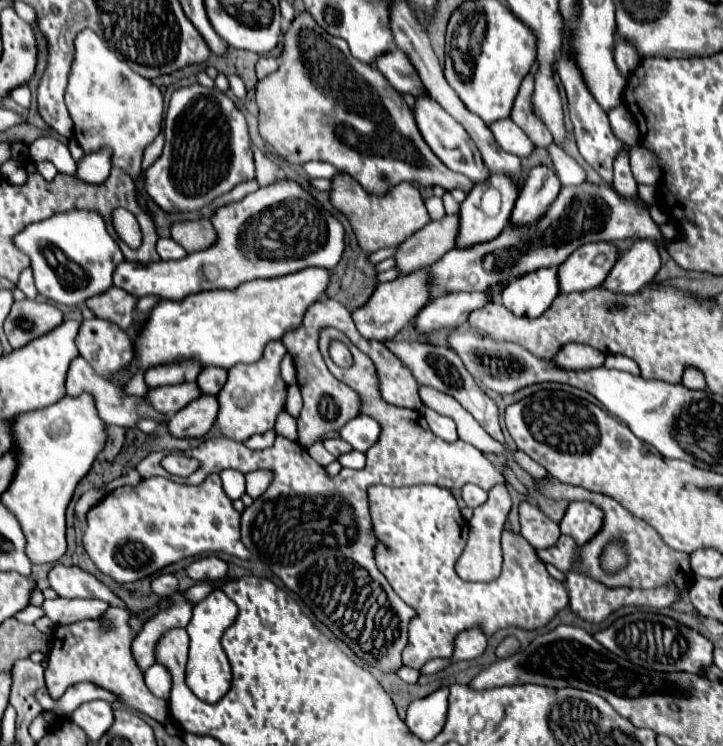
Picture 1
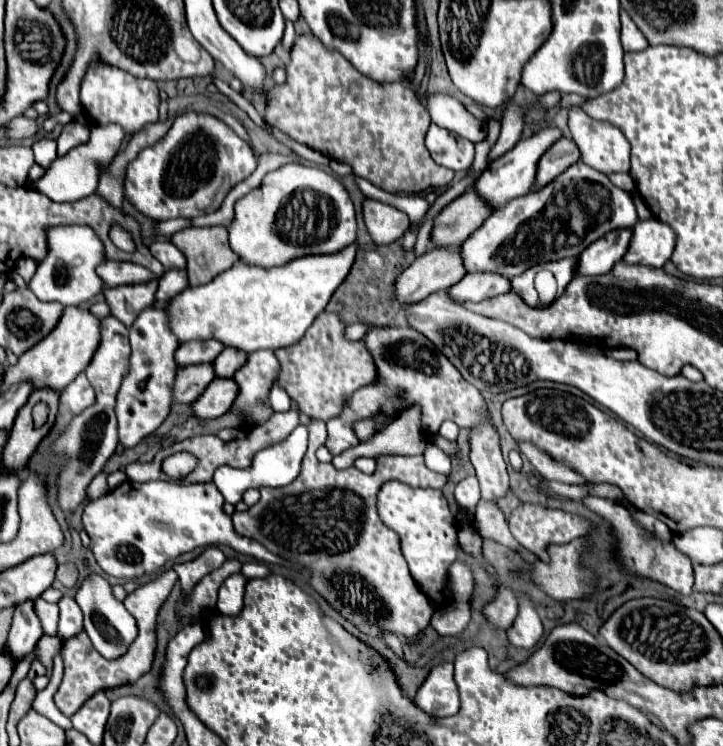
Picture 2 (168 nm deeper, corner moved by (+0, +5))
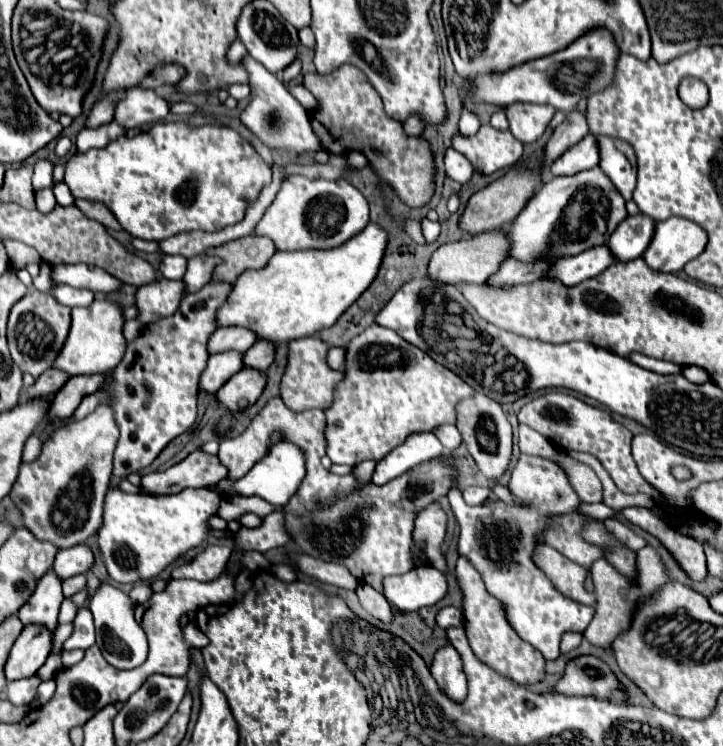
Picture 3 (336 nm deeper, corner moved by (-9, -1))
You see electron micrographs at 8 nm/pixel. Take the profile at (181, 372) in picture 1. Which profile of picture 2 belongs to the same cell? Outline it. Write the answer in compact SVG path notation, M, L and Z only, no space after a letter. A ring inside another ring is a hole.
M207 339L207 341L187 341L183 343L177 353L177 365L197 365L197 363L209 363L213 361L219 353L223 351L223 343L219 343L217 339Z

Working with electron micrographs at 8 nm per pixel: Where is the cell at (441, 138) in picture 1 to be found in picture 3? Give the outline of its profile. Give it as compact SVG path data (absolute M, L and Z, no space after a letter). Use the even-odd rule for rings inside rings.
M448 147L444 153L444 169L446 175L458 183L468 183L474 175L472 163L462 153L456 153L454 147Z

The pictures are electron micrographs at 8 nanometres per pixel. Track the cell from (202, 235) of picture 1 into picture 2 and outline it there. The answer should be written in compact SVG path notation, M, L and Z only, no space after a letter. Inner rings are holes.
M187 227L171 237L171 243L187 259L189 287L205 285L233 263L239 255L229 247L229 233L225 227Z

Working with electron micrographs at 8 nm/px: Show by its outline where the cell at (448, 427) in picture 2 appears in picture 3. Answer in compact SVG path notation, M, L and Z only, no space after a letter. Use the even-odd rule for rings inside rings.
M444 425L444 427L436 429L434 433L436 433L436 437L442 441L442 445L444 445L444 449L446 449L448 453L454 451L454 449L458 449L458 445L462 443L460 431L456 429L456 425Z

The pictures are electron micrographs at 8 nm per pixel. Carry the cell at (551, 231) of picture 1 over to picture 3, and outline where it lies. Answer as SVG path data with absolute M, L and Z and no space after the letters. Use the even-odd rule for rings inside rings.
M598 167L580 171L572 177L552 177L540 185L540 189L528 199L528 203L520 211L520 215L506 229L506 237L508 237L508 245L510 245L508 259L532 263L538 259L556 261L562 257L578 255L586 249L604 245L608 241L608 237L614 233L614 229L620 225L620 221L624 221L626 217L628 217L628 211L626 211L624 197L620 197L618 189Z

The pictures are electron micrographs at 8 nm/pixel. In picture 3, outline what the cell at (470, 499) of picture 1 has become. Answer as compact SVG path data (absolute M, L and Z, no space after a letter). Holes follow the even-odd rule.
M468 487L468 489L462 491L462 495L464 495L464 501L468 505L480 505L480 503L486 501L486 497L490 495L490 491L484 489L484 487Z

